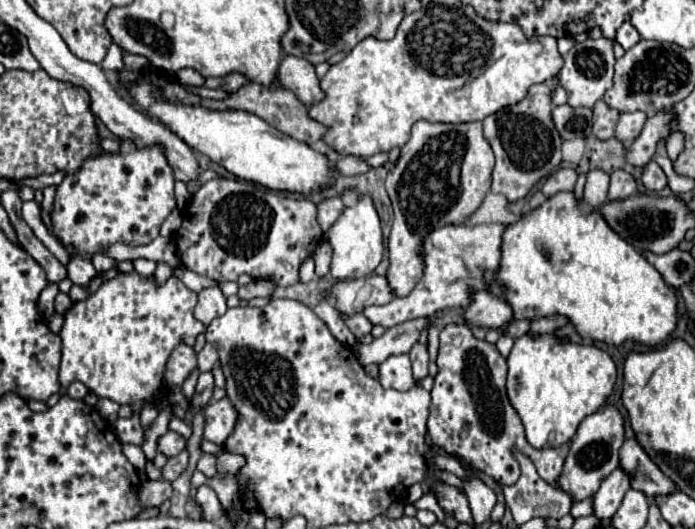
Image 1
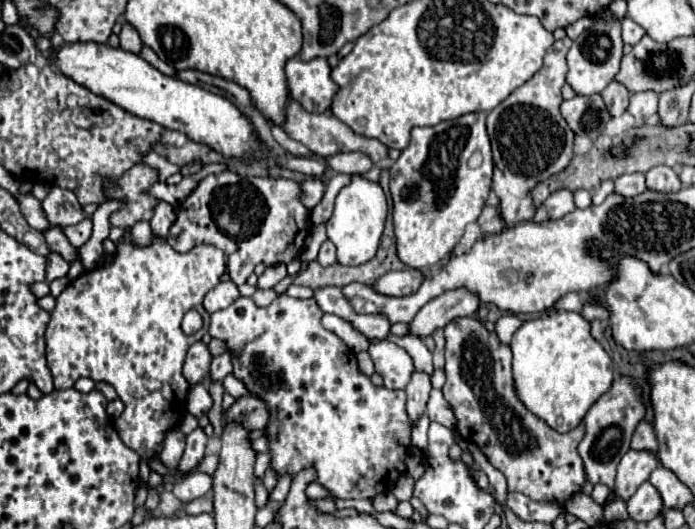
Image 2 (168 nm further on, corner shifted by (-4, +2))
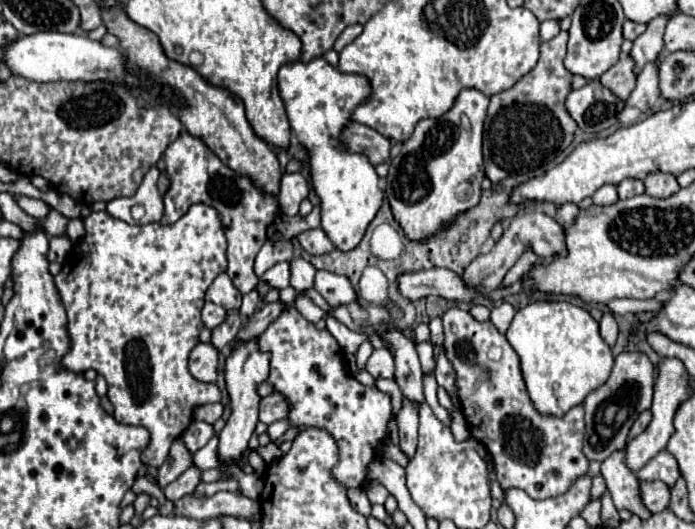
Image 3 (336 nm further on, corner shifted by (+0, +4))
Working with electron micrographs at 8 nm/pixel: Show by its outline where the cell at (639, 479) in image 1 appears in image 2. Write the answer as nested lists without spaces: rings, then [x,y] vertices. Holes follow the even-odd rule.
[[[641,421],[633,433],[631,449],[647,449],[647,451],[657,451],[657,437],[653,431],[653,423]]]

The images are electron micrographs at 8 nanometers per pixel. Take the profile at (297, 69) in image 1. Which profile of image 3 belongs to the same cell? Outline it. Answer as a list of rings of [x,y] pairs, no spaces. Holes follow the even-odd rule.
[[[315,57],[309,63],[285,63],[279,69],[279,93],[291,129],[311,155],[311,179],[321,199],[321,229],[339,251],[353,251],[377,215],[383,191],[379,189],[379,177],[369,159],[359,153],[343,153],[337,137],[349,123],[351,111],[369,97],[369,81],[361,75],[339,73],[323,57]]]

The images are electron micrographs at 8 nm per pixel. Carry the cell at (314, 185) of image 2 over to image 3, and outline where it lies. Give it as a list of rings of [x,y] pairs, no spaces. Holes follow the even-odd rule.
[[[285,173],[281,177],[279,205],[281,211],[289,217],[299,215],[299,205],[309,195],[309,181],[301,173]]]

